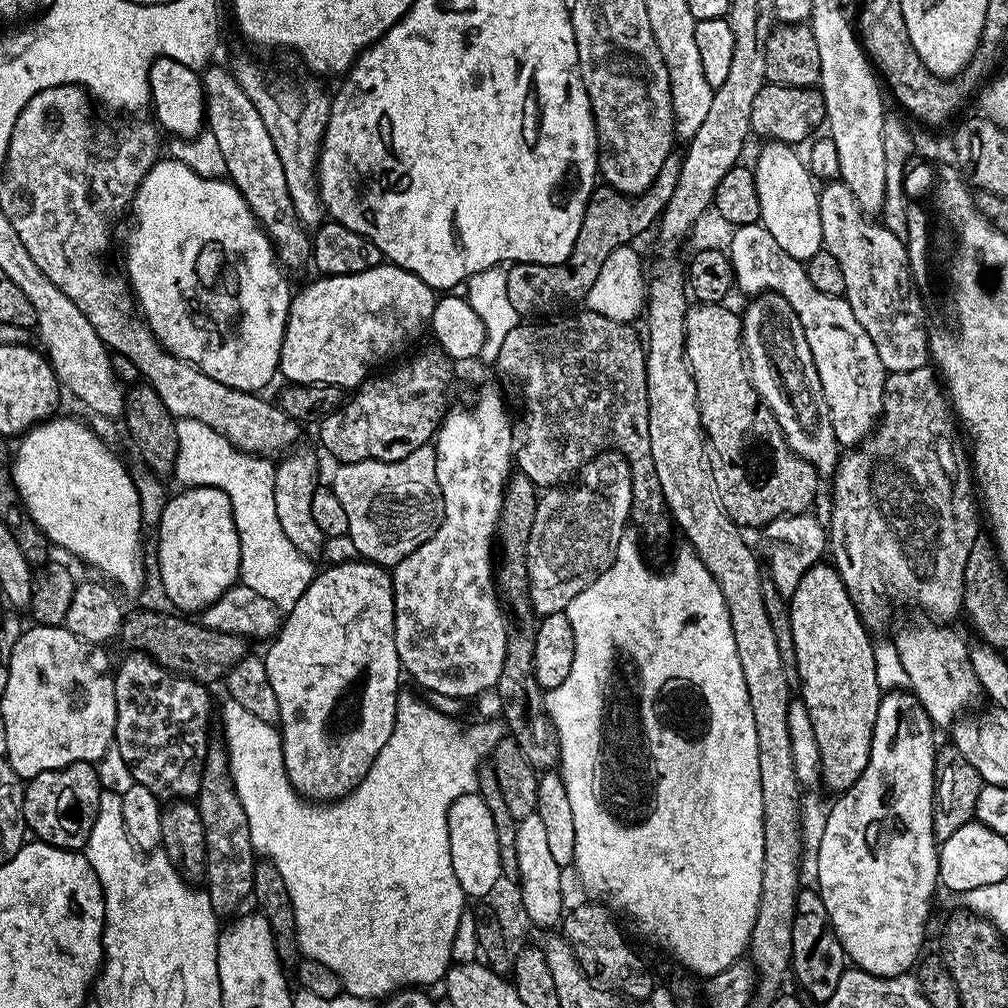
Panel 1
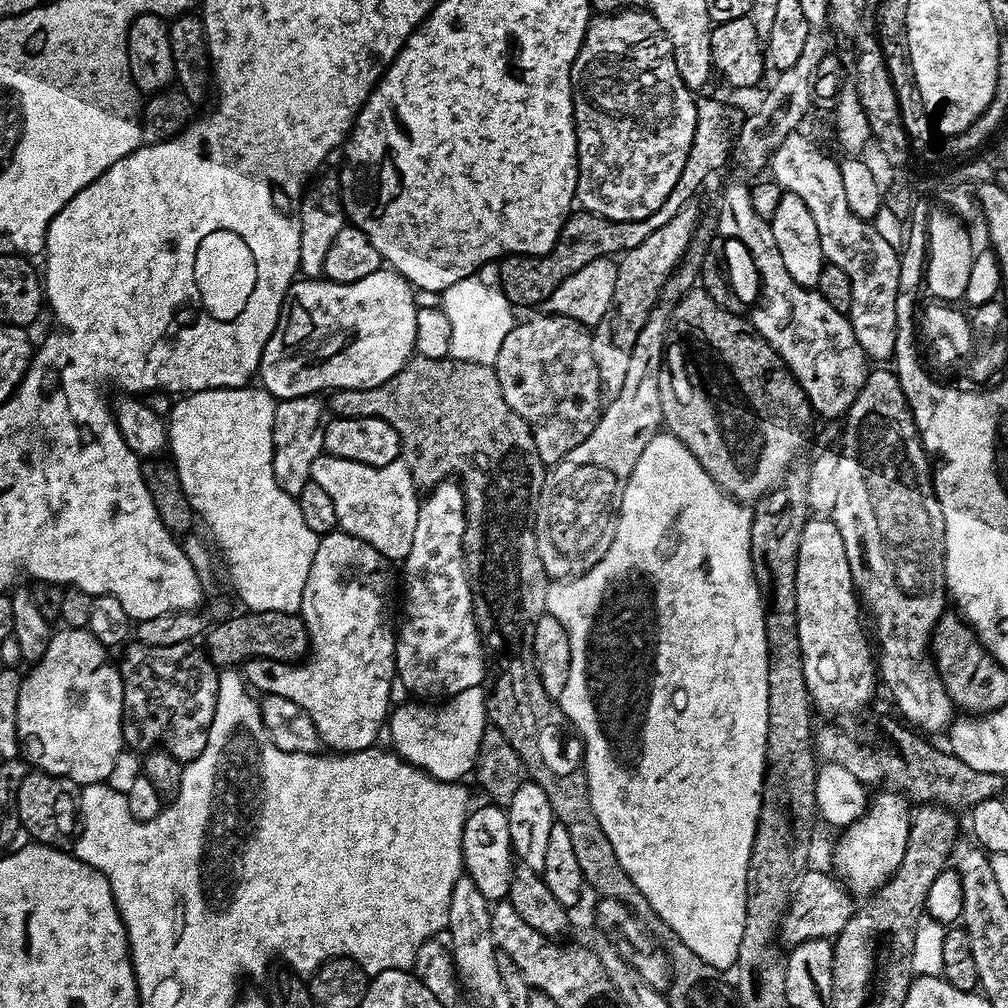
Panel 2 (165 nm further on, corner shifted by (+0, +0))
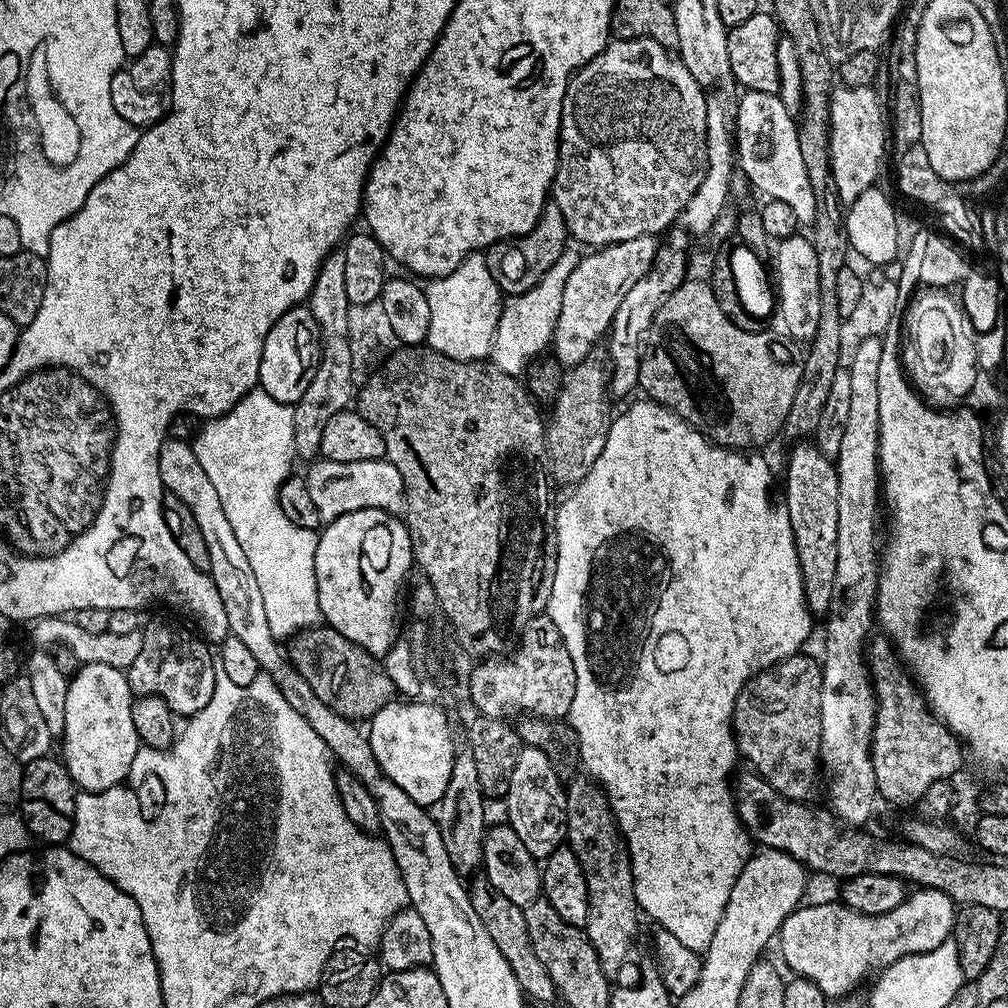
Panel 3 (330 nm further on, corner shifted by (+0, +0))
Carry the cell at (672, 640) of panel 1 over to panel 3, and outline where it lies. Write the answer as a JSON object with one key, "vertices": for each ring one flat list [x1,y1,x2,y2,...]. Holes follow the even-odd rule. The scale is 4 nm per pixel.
{"vertices":[[640,398,637,404,630,405,621,416,613,419,608,428,606,446,602,446,602,454,598,454,598,462,590,466,586,478,569,491,572,493,561,502,556,512,556,573,550,576,552,589,546,615,552,619,554,626,558,626,558,634,562,634,566,650,570,650,570,658,574,661,574,702,566,720,574,733,578,756,580,752,580,760,584,763,583,771,608,795,616,825,628,843,639,911,643,915,645,912,650,919,656,920,652,922,670,930,678,942,698,953,703,953,710,946,710,938,714,938,714,930,718,930,722,910,726,910,730,890,734,890,734,882,750,855,750,837,736,814,733,785,730,783,730,777,737,771,738,761,732,731,735,700,748,680,803,649,800,647,807,642,814,620,804,597,804,579,787,511,775,512,772,509,772,468,756,455,760,454,719,447,678,418,676,412,647,398]]}

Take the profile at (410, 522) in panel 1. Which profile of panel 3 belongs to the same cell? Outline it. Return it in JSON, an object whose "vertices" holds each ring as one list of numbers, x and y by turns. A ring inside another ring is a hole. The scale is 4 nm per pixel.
{"vertices":[[320,458,309,463,307,468,310,499,314,502,321,521,337,520,342,518,342,514,367,508,396,514,404,507,402,474,398,474,398,470,394,470,394,466,386,458,366,462,334,462]]}

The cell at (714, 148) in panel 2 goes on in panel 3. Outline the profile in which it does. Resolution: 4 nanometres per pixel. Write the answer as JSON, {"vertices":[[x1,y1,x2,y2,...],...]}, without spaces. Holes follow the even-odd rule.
{"vertices":[[549,202,544,205,542,214,530,234,515,236,513,240,500,240,487,249,488,269,490,274,494,274,494,282,498,282,501,293,509,297,521,295,535,286,554,262,558,262,569,244,568,227,562,218,562,210,558,210,556,204]]}

